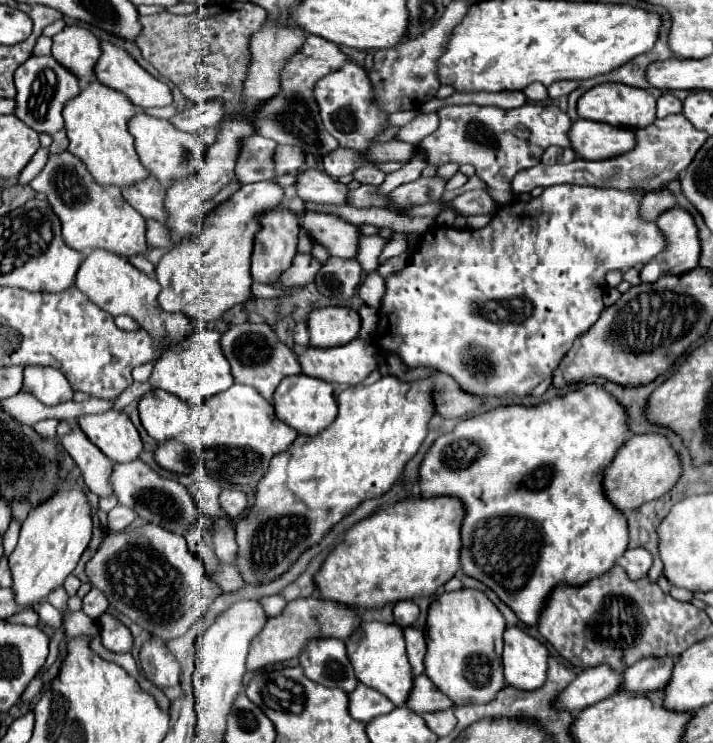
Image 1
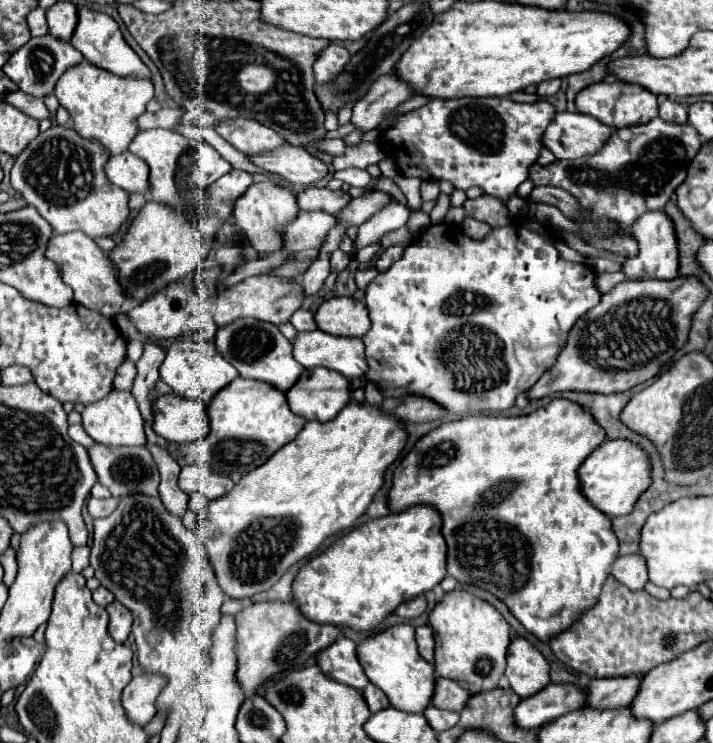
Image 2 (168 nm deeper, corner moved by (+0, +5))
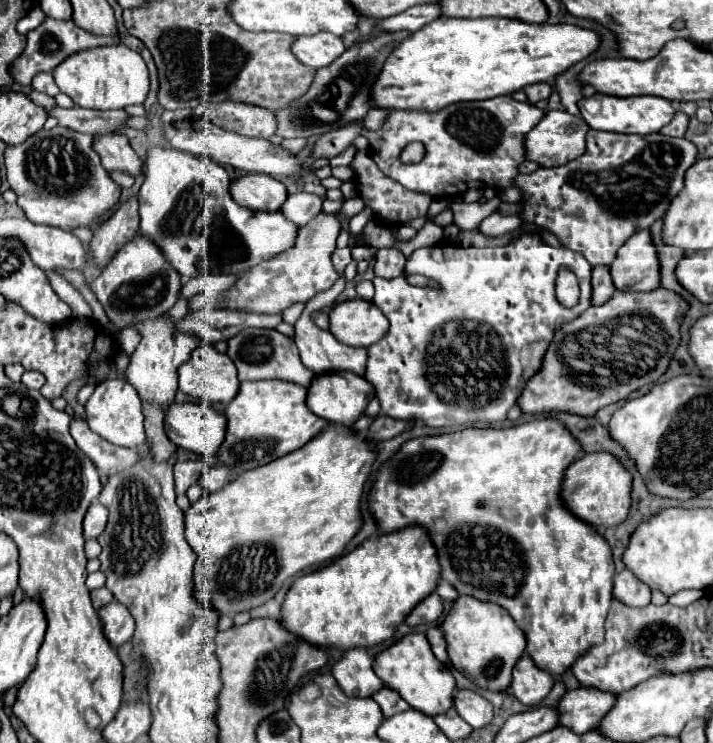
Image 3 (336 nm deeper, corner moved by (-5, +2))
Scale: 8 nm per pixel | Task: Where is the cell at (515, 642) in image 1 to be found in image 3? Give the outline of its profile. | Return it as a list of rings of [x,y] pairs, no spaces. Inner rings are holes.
[[[522,655],[522,659],[514,667],[514,679],[512,679],[514,697],[524,705],[534,707],[548,695],[552,685],[554,685],[552,675],[538,669],[528,655]]]

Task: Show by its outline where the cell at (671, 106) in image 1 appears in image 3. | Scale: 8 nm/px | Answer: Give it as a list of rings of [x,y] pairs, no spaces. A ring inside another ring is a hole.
[[[678,111],[678,113],[674,115],[674,119],[672,119],[666,127],[660,129],[660,133],[662,133],[662,135],[670,135],[670,137],[684,137],[686,127],[688,127],[688,117],[686,117],[682,111]]]

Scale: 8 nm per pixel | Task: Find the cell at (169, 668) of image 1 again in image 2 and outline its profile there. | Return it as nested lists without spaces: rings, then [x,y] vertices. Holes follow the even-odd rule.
[[[139,674],[133,676],[131,684],[123,690],[123,706],[127,716],[145,726],[155,714],[155,700],[159,698],[159,690],[167,686],[167,678],[159,678],[159,674]]]

